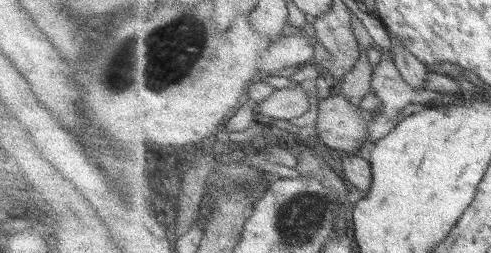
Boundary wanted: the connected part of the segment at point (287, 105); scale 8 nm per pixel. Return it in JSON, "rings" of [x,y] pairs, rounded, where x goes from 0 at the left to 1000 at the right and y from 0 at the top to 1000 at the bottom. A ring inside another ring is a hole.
{"rings":[[[609,336],[558,356],[546,391],[525,403],[517,451],[542,482],[558,470],[580,470],[591,482],[627,447],[627,431],[640,415],[631,383],[633,375]]]}

